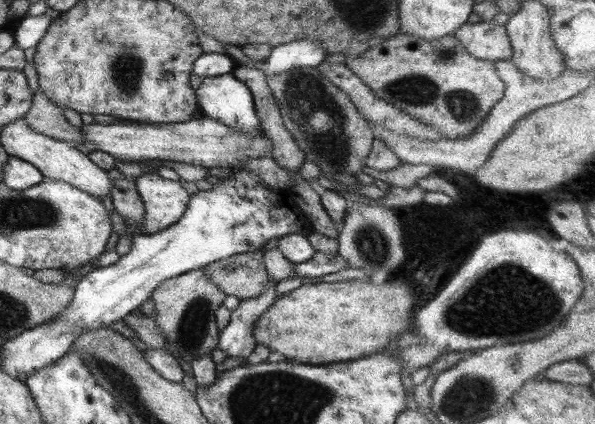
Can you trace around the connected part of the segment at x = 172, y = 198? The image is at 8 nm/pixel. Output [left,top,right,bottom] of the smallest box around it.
[133,173,192,235]

